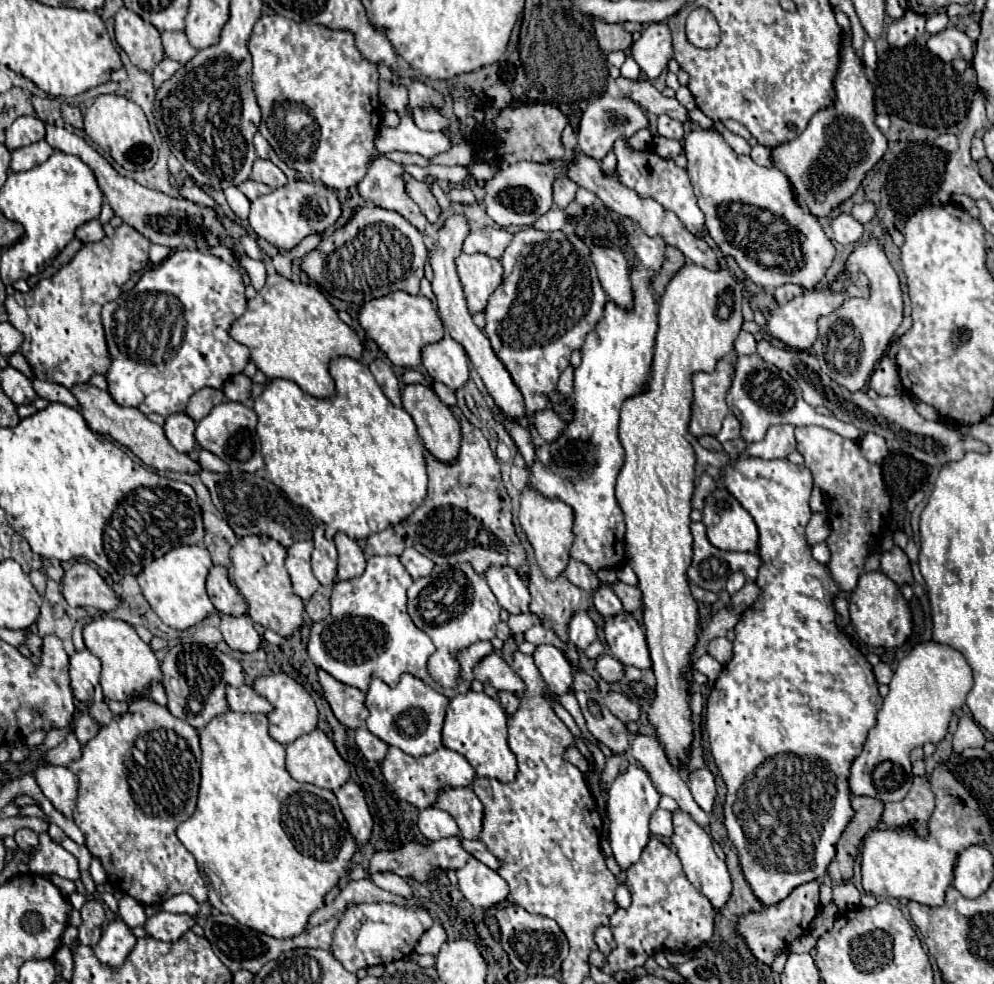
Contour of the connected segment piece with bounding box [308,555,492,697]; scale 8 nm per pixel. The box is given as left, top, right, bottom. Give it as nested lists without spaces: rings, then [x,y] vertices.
[[[374,555],[368,559],[366,571],[348,581],[334,581],[330,595],[330,615],[310,627],[308,635],[308,657],[312,663],[326,673],[330,673],[340,683],[352,685],[360,691],[368,689],[370,675],[378,675],[386,685],[396,687],[400,675],[410,673],[432,689],[446,697],[466,693],[474,679],[472,667],[484,655],[492,653],[490,641],[474,643],[472,647],[460,651],[460,683],[452,689],[440,687],[428,673],[428,659],[434,655],[436,647],[424,631],[420,631],[406,609],[406,591],[412,585],[412,577],[404,569],[398,557]]]

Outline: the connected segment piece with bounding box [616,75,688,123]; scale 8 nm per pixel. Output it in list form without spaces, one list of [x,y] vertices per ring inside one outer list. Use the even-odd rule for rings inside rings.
[[[620,75],[616,79],[616,85],[620,87],[624,97],[630,97],[632,101],[642,105],[650,113],[668,115],[668,117],[678,119],[682,123],[688,121],[688,115],[686,115],[688,111],[676,99],[664,97],[648,79],[626,79],[626,77]]]

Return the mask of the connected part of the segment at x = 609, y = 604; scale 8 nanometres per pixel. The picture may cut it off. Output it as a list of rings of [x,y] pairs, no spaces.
[[[600,585],[594,591],[594,607],[602,617],[612,617],[612,615],[618,615],[620,611],[624,611],[620,599],[614,595],[610,585]]]

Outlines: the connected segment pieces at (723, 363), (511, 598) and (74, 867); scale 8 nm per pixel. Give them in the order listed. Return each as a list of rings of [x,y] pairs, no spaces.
[[[720,359],[716,369],[710,373],[692,375],[694,401],[692,401],[692,419],[688,431],[694,437],[700,435],[718,435],[722,419],[730,413],[726,405],[728,387],[732,385],[734,359]]]
[[[492,565],[484,575],[498,603],[508,613],[528,613],[528,603],[530,603],[528,585],[518,575],[516,569],[504,565]]]
[[[48,833],[40,835],[40,849],[30,861],[30,871],[32,873],[50,873],[50,875],[60,875],[70,881],[80,879],[78,871],[78,861],[72,853],[68,853],[60,843],[54,843]]]

